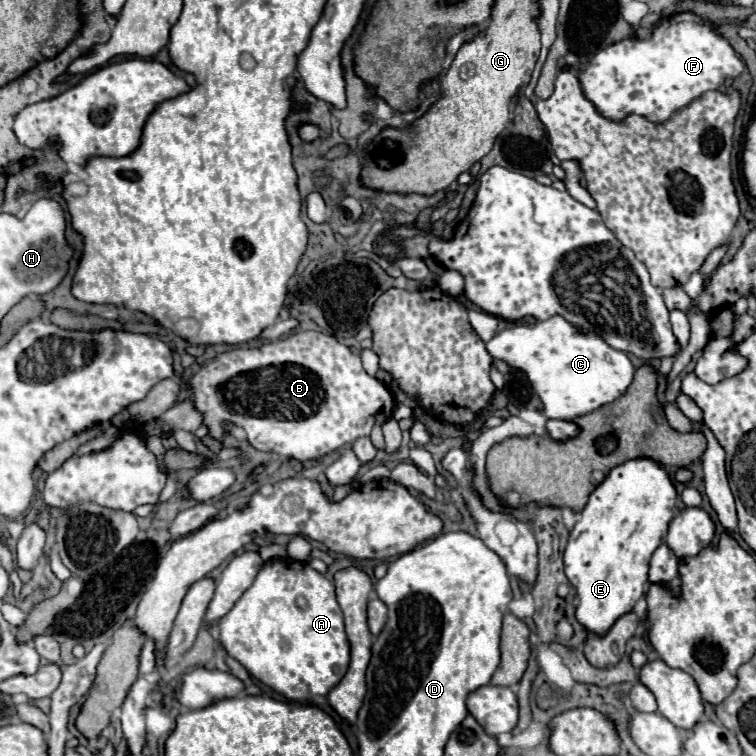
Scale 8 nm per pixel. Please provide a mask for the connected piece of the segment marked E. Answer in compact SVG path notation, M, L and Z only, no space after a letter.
M650 458L616 466L590 494L564 550L564 572L576 590L576 620L586 632L604 636L644 596L650 556L666 536L676 498L668 472Z

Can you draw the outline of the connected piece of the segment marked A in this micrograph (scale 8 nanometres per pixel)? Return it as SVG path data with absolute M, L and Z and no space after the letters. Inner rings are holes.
M270 560L260 568L254 584L242 594L234 608L220 620L220 644L236 658L256 680L284 694L288 700L308 702L314 696L326 696L344 676L350 662L350 644L344 632L342 610L336 602L334 584L324 574L304 562ZM304 598L306 608L298 608L296 600Z

